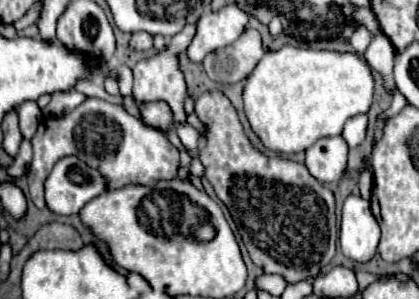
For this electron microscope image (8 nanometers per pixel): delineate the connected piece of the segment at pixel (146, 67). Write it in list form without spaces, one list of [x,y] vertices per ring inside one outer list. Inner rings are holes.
[[[194,26],[190,28],[184,28],[178,36],[174,36],[170,40],[170,46],[152,56],[152,58],[146,58],[146,60],[140,60],[134,68],[132,68],[132,74],[134,74],[134,98],[136,102],[158,102],[158,100],[164,100],[170,110],[172,110],[172,118],[174,118],[174,124],[186,124],[186,114],[184,114],[184,98],[186,98],[186,82],[184,82],[184,76],[178,68],[178,58],[176,54],[178,52],[184,52],[186,50],[186,44],[190,44],[190,36],[194,36]]]

